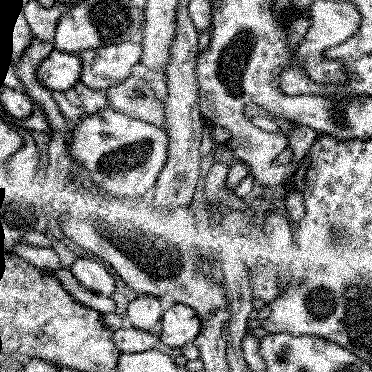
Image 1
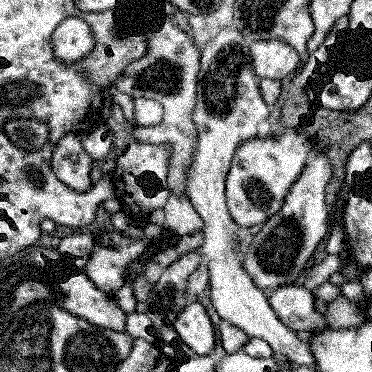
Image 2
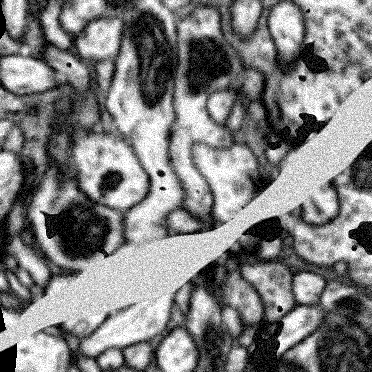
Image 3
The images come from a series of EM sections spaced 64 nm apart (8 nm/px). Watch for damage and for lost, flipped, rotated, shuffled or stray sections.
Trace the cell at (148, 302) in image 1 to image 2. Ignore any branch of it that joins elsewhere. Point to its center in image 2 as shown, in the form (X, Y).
(233, 339)

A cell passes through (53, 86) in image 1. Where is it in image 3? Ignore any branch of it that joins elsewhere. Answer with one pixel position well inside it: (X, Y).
(23, 73)

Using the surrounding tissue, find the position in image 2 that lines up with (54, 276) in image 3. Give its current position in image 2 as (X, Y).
(299, 293)

